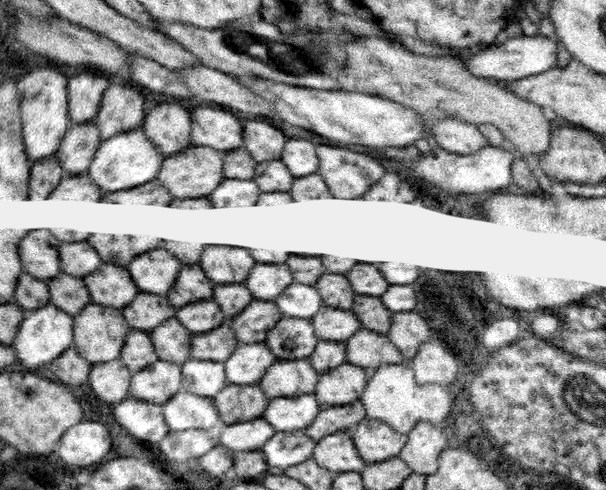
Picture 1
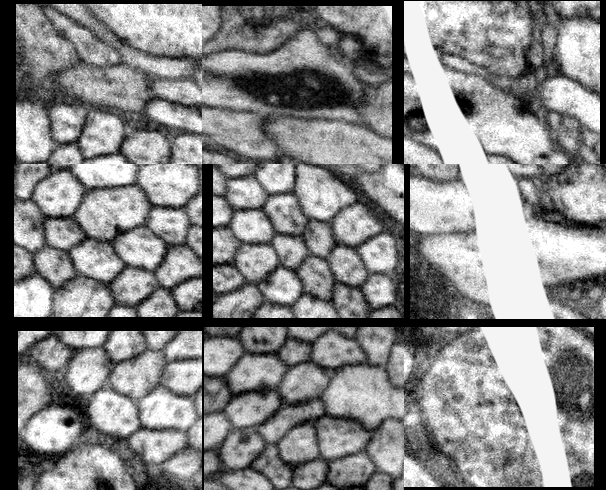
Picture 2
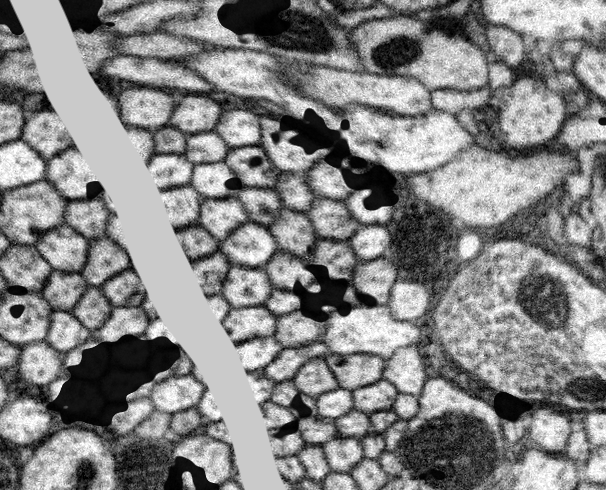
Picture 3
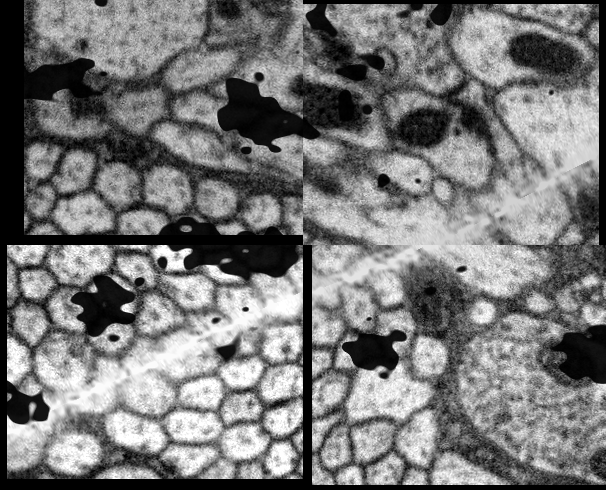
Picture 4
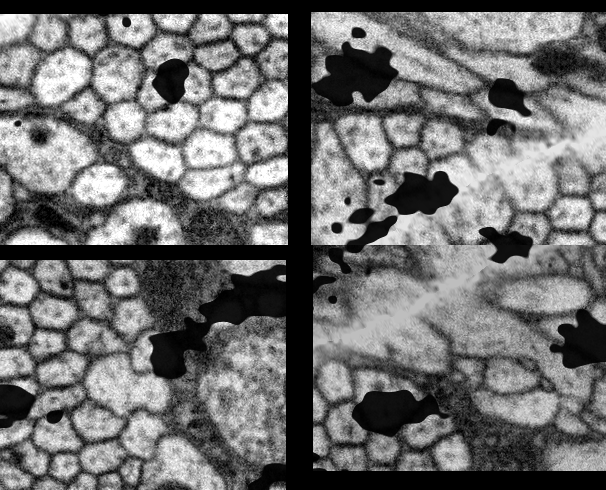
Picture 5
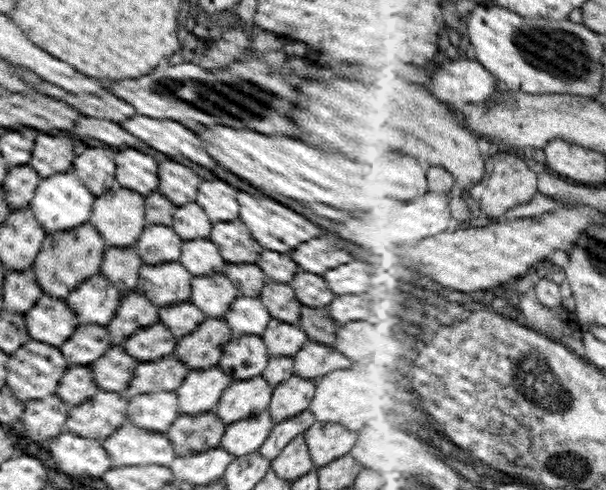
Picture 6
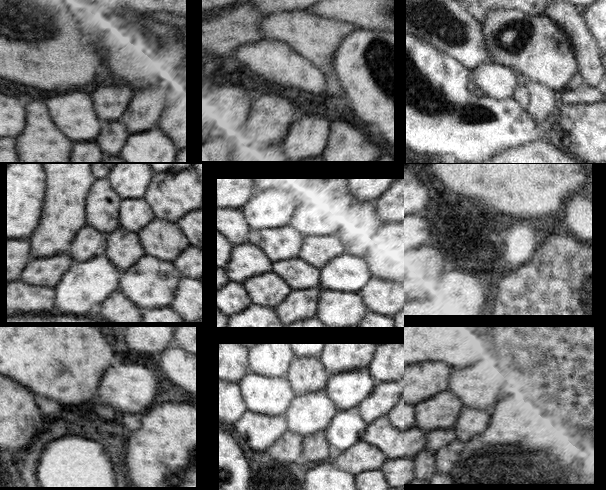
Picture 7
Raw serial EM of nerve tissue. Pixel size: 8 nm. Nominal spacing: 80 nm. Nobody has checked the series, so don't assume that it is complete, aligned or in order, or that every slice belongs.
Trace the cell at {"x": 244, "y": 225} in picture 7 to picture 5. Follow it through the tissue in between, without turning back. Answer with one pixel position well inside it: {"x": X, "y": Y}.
{"x": 535, "y": 229}

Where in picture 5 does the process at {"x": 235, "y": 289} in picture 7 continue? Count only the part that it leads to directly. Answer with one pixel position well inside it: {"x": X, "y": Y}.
{"x": 193, "y": 83}

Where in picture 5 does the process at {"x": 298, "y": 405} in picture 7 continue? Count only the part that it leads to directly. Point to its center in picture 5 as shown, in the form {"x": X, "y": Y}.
{"x": 272, "y": 173}

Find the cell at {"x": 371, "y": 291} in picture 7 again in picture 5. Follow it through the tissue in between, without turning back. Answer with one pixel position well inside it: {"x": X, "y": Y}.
{"x": 50, "y": 312}

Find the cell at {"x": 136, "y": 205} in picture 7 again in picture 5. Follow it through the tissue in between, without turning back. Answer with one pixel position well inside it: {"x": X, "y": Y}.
{"x": 430, "y": 239}

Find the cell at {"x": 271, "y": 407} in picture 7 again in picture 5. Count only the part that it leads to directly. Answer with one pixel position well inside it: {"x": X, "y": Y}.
{"x": 205, "y": 149}

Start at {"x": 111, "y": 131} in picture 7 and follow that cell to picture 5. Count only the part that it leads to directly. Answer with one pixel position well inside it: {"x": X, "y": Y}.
{"x": 410, "y": 167}

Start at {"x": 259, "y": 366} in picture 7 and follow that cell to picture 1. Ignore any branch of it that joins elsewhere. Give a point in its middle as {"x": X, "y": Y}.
{"x": 206, "y": 378}

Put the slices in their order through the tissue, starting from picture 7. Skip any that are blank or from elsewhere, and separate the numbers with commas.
7, 4, 3, 2, 6, 1, 5

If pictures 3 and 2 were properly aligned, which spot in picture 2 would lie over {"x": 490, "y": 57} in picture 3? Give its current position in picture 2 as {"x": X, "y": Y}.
{"x": 552, "y": 142}

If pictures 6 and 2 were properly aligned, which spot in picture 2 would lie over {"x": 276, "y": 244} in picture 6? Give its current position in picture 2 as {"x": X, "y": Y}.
{"x": 326, "y": 212}

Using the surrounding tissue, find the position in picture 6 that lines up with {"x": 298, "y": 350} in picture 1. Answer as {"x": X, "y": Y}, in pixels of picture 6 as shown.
{"x": 256, "y": 366}

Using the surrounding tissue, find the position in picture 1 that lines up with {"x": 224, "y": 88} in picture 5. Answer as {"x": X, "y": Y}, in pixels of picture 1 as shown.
{"x": 207, "y": 347}

